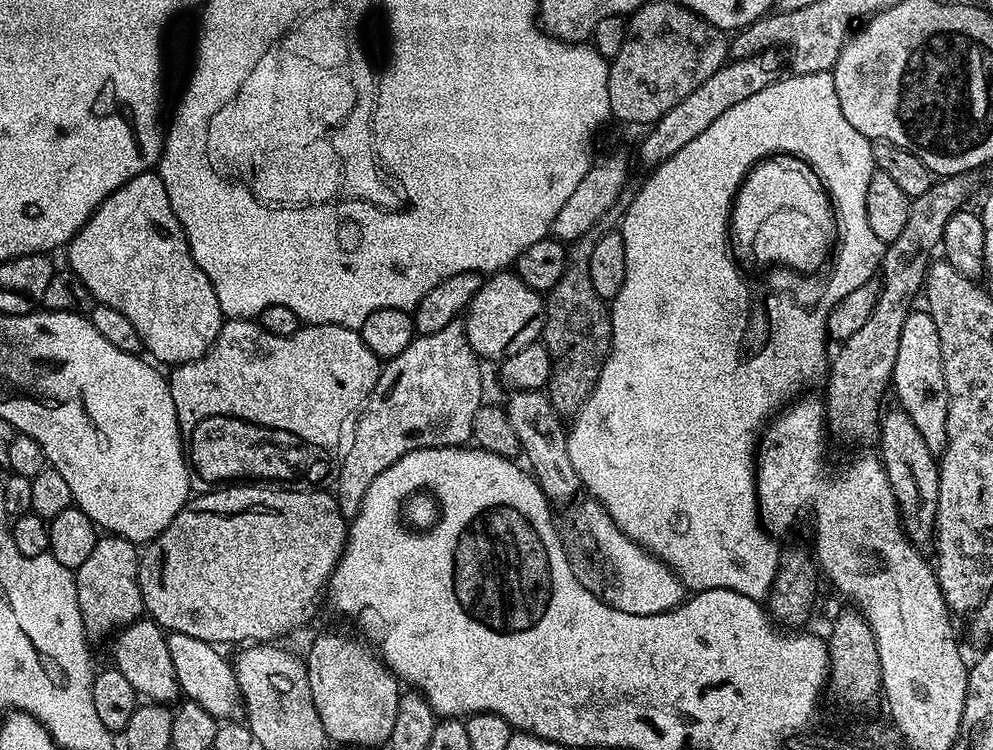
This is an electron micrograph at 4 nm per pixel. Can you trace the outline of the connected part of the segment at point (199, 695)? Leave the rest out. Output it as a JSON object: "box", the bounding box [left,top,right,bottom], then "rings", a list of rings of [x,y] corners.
{"box":[167,632,244,722],"rings":[[[168,632],[167,637],[170,662],[174,662],[174,674],[181,693],[202,706],[202,710],[206,710],[206,714],[213,716],[217,722],[239,721],[244,714],[244,699],[238,690],[233,661],[229,657],[227,660],[217,645],[202,642],[202,638],[190,638],[190,634],[177,632]]]}

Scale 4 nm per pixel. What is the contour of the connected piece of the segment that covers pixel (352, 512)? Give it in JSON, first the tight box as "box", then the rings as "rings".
{"box":[334,319,485,522],"rings":[[[459,319],[450,322],[450,326],[438,330],[438,334],[417,335],[416,339],[410,342],[410,346],[402,350],[402,354],[398,354],[381,367],[380,377],[374,386],[371,399],[396,401],[388,405],[376,404],[372,409],[369,407],[359,413],[360,421],[356,424],[352,445],[349,446],[348,453],[347,448],[343,453],[342,463],[334,480],[334,495],[345,520],[351,522],[358,514],[362,498],[366,490],[370,490],[370,482],[374,482],[374,478],[378,478],[378,474],[382,474],[386,466],[394,466],[394,462],[398,462],[398,458],[402,458],[407,452],[419,448],[458,448],[472,440],[474,414],[478,414],[485,399],[480,367],[481,361],[470,346],[464,333],[464,325]]]}

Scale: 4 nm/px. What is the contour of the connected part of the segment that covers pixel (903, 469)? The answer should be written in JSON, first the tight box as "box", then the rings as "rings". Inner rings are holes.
{"box":[878,410,940,546],"rings":[[[903,410],[895,411],[883,413],[878,437],[878,455],[884,461],[884,469],[890,478],[890,486],[900,508],[900,523],[904,526],[904,532],[917,546],[931,545],[936,531],[940,485],[938,456],[933,448],[926,446],[926,438],[922,438],[918,426],[914,426],[907,413]]]}

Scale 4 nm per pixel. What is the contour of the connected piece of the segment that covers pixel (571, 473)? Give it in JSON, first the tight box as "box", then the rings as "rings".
{"box":[506,390,582,505],"rings":[[[516,390],[506,403],[506,411],[510,418],[510,426],[514,426],[514,434],[518,434],[518,442],[523,455],[528,455],[527,467],[540,483],[544,496],[553,505],[564,504],[576,491],[581,491],[582,485],[574,465],[567,453],[568,433],[562,426],[561,417],[557,415],[554,406],[547,395],[540,390]]]}

